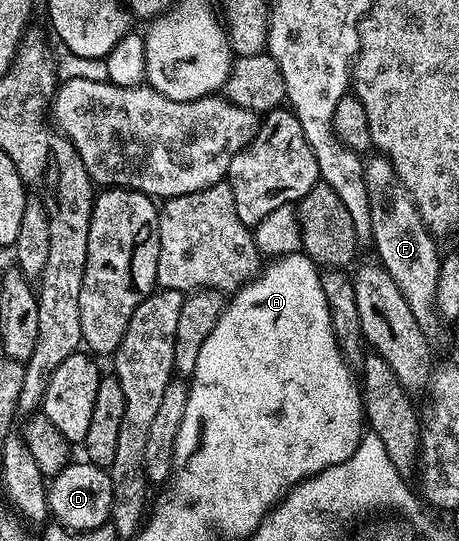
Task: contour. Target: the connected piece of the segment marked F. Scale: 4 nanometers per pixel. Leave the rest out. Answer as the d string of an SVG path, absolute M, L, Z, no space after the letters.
M376 154L373 157L364 165L364 181L366 194L370 194L370 224L374 249L380 254L379 265L398 286L421 330L427 337L435 338L442 325L440 308L436 304L442 252L436 249L437 241L422 222L394 166L385 156Z

